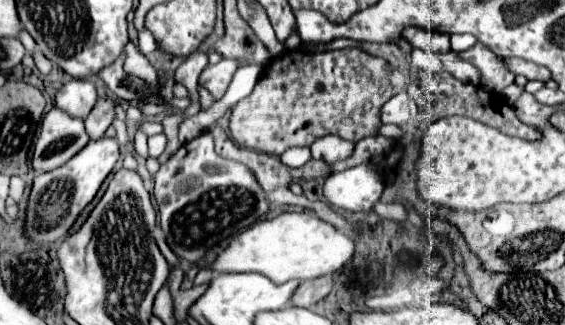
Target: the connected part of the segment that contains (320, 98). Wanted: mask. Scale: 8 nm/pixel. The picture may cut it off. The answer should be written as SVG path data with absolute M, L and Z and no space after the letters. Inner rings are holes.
M286 49L278 59L270 59L258 79L254 91L232 107L228 119L230 135L260 135L258 147L262 153L280 155L290 147L310 147L310 143L324 135L340 135L348 141L360 141L376 135L380 123L380 107L390 99L396 89L406 87L406 75L394 69L388 61L374 57L360 49L336 49L324 53L310 53L304 49ZM236 123L260 123L258 127L236 127Z

